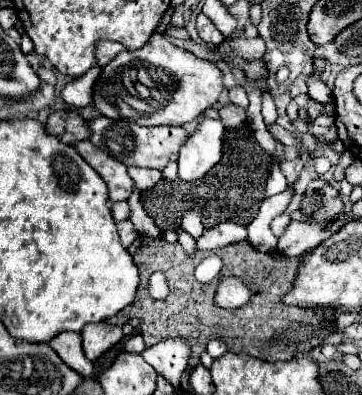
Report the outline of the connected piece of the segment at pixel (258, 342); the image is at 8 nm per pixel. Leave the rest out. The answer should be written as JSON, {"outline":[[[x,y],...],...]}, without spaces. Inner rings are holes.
{"outline":[[[138,237],[130,247],[128,247],[128,253],[132,255],[138,271],[140,271],[140,289],[138,289],[138,297],[134,299],[132,305],[128,305],[126,309],[122,309],[120,313],[116,313],[114,317],[106,319],[108,323],[112,325],[124,325],[128,319],[136,317],[140,319],[140,327],[138,327],[138,333],[144,337],[144,343],[150,347],[154,343],[160,343],[164,339],[186,339],[188,341],[188,347],[190,347],[190,363],[188,363],[188,369],[186,369],[186,375],[192,373],[192,369],[200,363],[200,353],[206,351],[206,345],[208,341],[212,339],[222,339],[228,349],[232,353],[238,353],[238,355],[250,355],[250,357],[256,357],[256,359],[268,359],[268,361],[286,361],[286,359],[292,359],[296,357],[298,353],[306,353],[306,349],[312,349],[312,347],[318,347],[322,345],[322,341],[326,337],[330,337],[332,333],[336,333],[336,325],[334,325],[334,319],[336,319],[336,311],[312,311],[312,309],[300,309],[300,307],[290,307],[290,305],[284,305],[282,303],[282,295],[286,295],[292,287],[294,287],[294,279],[298,275],[298,265],[302,265],[302,259],[308,255],[300,255],[300,257],[286,257],[284,253],[280,251],[268,251],[268,253],[262,253],[258,249],[254,249],[250,245],[250,241],[238,241],[238,243],[232,243],[232,245],[226,245],[222,249],[216,249],[214,253],[218,253],[218,257],[224,261],[224,267],[220,271],[220,277],[224,275],[238,275],[246,281],[246,285],[250,287],[252,291],[252,301],[250,305],[244,305],[242,309],[220,309],[214,305],[214,293],[216,293],[216,283],[218,279],[214,279],[212,283],[198,283],[196,277],[194,277],[194,269],[200,265],[200,261],[206,257],[204,251],[196,251],[194,255],[188,255],[182,245],[178,243],[168,243],[166,239],[162,237],[156,237],[156,239],[150,239],[150,237]],[[154,271],[160,271],[166,275],[166,281],[168,281],[168,287],[170,287],[170,293],[166,299],[158,301],[158,299],[152,299],[148,293],[146,293],[146,283],[148,283],[148,277],[154,273]]]}

